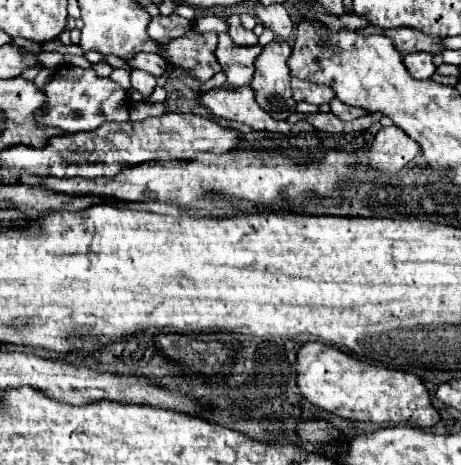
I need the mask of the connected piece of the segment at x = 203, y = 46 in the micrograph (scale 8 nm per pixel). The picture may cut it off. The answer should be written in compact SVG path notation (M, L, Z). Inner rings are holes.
M190 31L190 37L184 35L180 39L170 41L166 47L166 55L168 61L172 61L176 67L192 71L196 79L206 81L220 71L218 61L214 57L214 45L216 33Z

